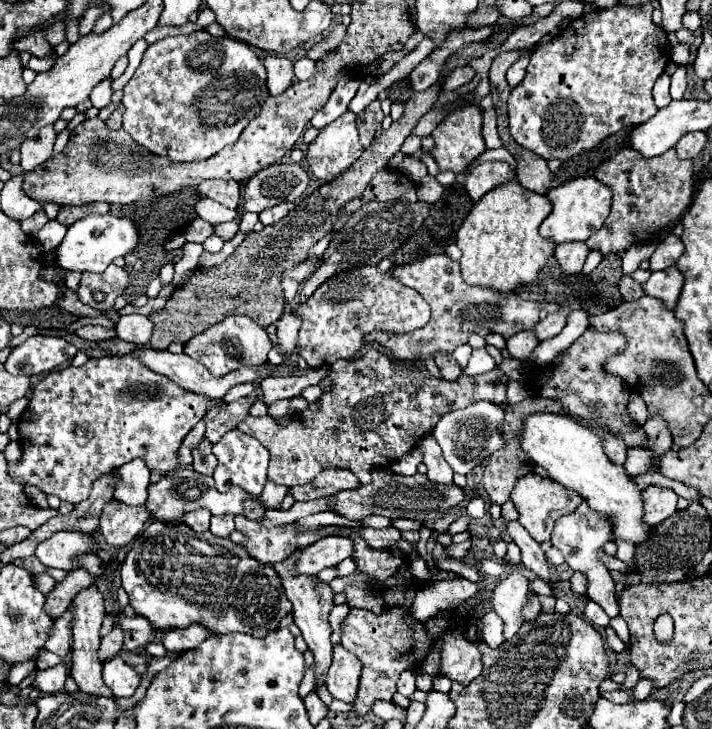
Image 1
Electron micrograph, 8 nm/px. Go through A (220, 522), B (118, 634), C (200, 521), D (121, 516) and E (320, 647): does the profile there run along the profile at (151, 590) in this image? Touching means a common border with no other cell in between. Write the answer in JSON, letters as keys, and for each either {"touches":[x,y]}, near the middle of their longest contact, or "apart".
{"A":{"touches":[217,535]},"B":"apart","C":{"touches":[196,532]},"D":{"touches":[141,531]},"E":{"touches":[282,586]}}

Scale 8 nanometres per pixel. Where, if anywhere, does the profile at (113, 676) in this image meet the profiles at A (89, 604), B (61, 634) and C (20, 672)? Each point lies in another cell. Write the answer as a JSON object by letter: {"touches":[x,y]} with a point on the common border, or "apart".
{"A":{"touches":[105,683]},"B":"apart","C":"apart"}

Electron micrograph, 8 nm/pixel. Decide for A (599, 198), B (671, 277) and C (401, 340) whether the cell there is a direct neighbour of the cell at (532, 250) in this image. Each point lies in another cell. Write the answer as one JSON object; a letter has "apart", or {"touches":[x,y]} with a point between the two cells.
{"A":{"touches":[544,219]},"B":"apart","C":{"touches":[480,284]}}

